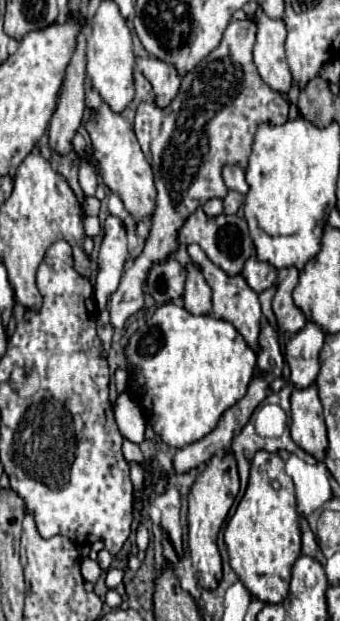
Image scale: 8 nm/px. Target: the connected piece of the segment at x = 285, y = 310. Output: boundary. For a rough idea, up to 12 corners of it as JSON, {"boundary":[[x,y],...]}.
{"boundary":[[290,267],[272,301],[278,327],[296,333],[306,315],[292,299],[298,269]]}

